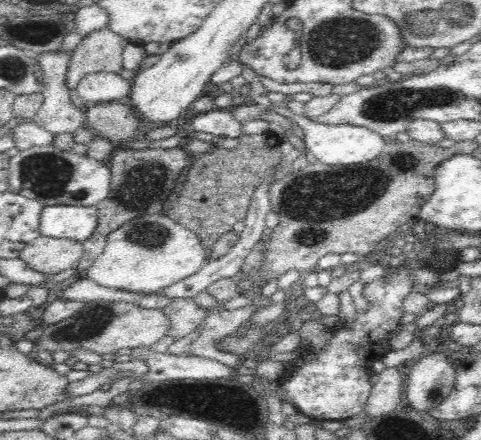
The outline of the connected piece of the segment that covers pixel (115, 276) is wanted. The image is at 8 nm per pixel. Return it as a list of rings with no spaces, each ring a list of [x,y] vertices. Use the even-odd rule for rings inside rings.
[[[163,213],[143,215],[130,220],[108,236],[102,254],[85,276],[106,288],[158,293],[196,274],[206,263],[207,254],[208,250],[201,245],[198,237]]]

